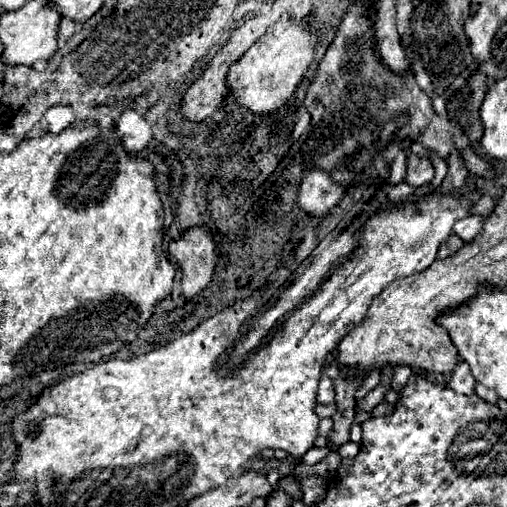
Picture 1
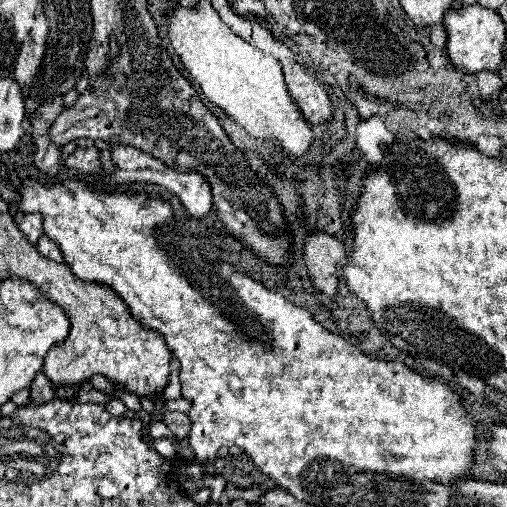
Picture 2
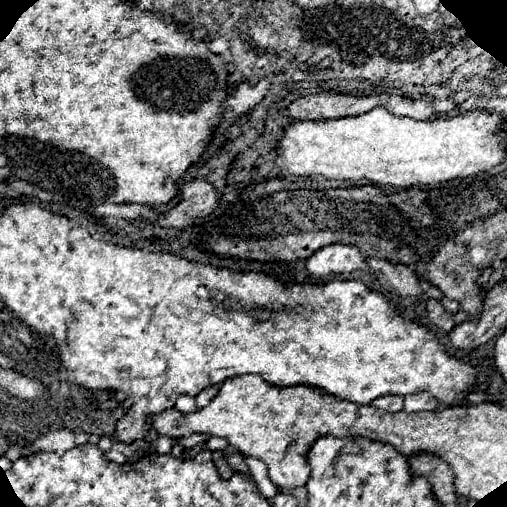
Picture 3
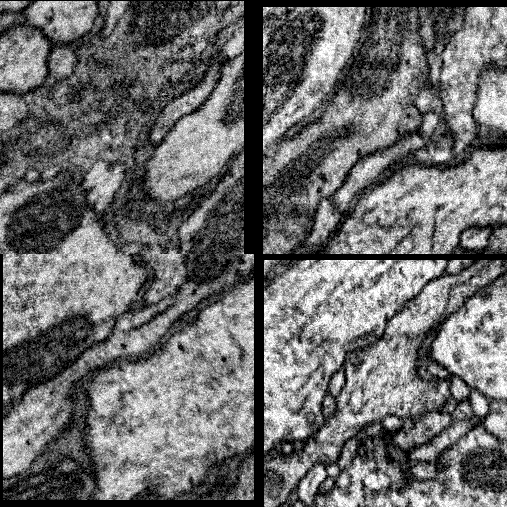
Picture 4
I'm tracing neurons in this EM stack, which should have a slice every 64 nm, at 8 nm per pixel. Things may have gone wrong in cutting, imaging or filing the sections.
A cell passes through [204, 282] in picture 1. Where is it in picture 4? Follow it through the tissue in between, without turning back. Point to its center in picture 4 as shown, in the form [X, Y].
[170, 275]

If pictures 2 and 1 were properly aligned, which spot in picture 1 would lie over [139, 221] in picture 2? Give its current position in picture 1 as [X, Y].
[366, 230]

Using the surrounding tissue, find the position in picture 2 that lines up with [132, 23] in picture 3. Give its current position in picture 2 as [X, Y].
[506, 191]

